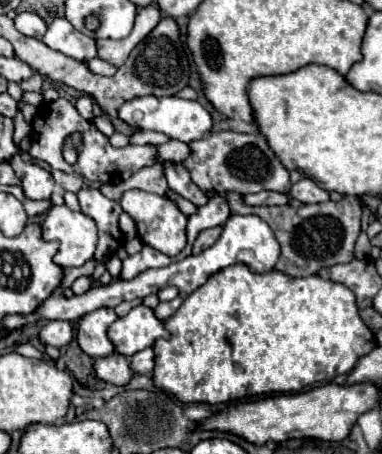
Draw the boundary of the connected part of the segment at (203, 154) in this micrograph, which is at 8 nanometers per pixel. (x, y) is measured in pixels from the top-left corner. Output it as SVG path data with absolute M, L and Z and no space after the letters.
M216 131L206 137L190 143L192 155L182 161L192 175L192 181L204 191L230 193L236 191L240 195L258 193L258 191L290 191L290 173L280 163L280 159L270 149L266 137L262 133L248 135L236 131Z

